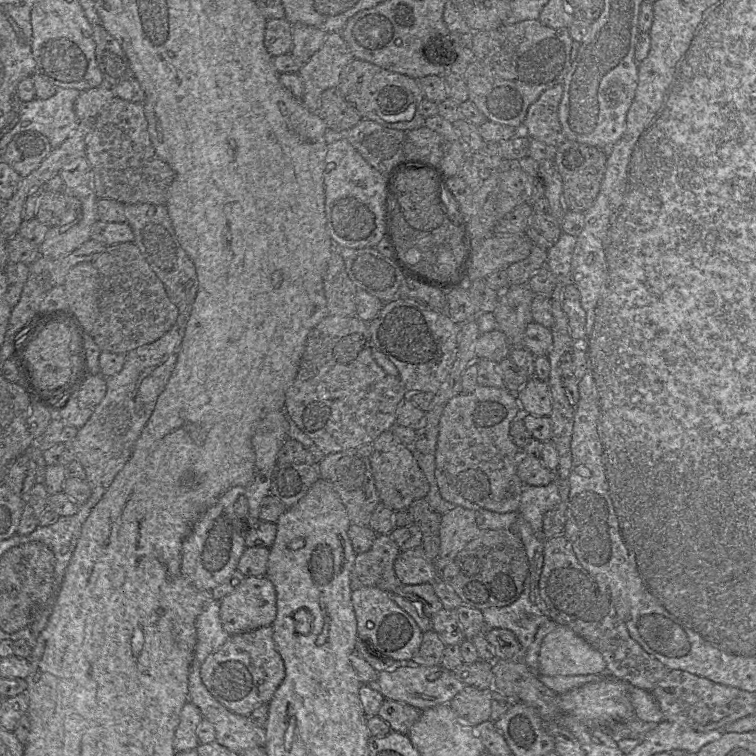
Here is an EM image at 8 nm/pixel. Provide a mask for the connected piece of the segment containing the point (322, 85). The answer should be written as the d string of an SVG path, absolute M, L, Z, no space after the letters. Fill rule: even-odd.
M329 33L320 50L298 72L304 85L301 101L309 111L318 113L321 94L339 86L340 75L352 59L341 33Z

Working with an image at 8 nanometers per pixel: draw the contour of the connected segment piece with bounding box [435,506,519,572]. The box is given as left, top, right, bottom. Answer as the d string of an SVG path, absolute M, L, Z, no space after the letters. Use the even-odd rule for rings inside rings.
M456 506L441 518L437 568L441 572L472 539L487 532L517 532L518 523L519 513L498 514Z

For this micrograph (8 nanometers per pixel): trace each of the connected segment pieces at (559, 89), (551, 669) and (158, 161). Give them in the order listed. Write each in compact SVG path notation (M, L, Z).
M559 83L545 90L530 105L523 124L523 132L530 138L558 147L565 140L558 107L563 95L563 84Z
M550 619L538 629L537 674L546 676L606 675L606 663L602 655L583 638L569 628Z
M115 97L94 118L94 126L86 138L85 158L93 177L98 199L113 199L123 204L165 205L174 171L156 153L148 132L142 103Z

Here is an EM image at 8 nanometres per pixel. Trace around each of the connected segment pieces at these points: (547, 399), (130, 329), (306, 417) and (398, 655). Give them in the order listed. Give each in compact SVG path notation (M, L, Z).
M530 378L516 393L522 410L533 416L549 417L552 411L552 397L547 382Z
M134 242L107 246L92 264L99 273L99 314L90 336L101 351L126 355L131 350L155 342L172 328L178 317L177 308Z
M327 315L310 331L307 337L297 376L286 392L285 413L319 449L321 449L325 454L329 454L346 450L355 450L362 445L372 444L375 439L384 431L391 430L395 425L397 425L397 407L404 398L406 398L406 389L404 388L400 378L398 376L391 376L390 374L386 373L372 357L372 342L367 323L360 320L355 315Z
M363 587L352 591L352 603L359 637L367 639L379 654L400 664L412 664L411 660L421 646L423 631L415 620L392 600L391 594L378 588Z

